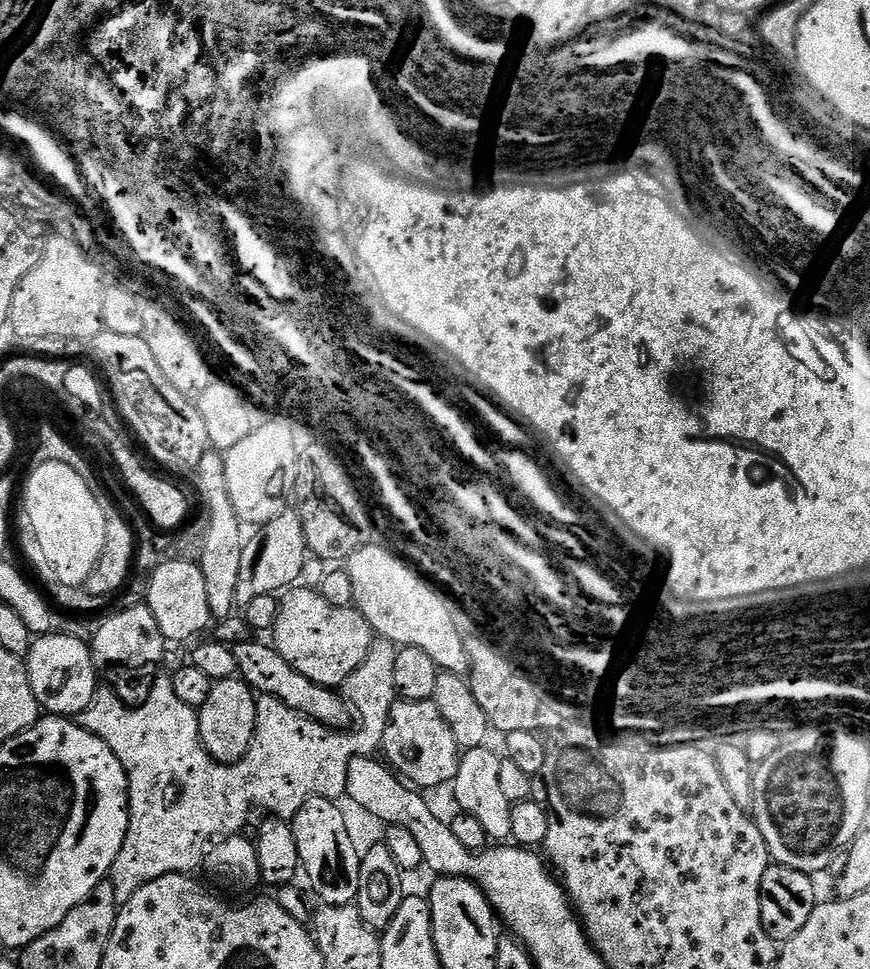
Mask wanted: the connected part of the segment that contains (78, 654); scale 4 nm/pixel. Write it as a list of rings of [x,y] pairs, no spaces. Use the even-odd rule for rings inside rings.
[[[59,630],[40,634],[33,639],[26,653],[26,667],[30,678],[30,690],[45,713],[54,716],[79,717],[96,697],[96,671],[98,665],[92,659],[92,649],[76,636],[67,636]]]

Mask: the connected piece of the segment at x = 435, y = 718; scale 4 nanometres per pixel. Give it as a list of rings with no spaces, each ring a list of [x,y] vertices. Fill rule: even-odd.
[[[397,699],[396,705],[390,710],[382,752],[388,755],[387,763],[400,776],[420,790],[436,788],[444,783],[447,785],[455,780],[462,755],[454,734],[450,734],[450,726],[446,726],[446,718],[442,718],[432,699]]]

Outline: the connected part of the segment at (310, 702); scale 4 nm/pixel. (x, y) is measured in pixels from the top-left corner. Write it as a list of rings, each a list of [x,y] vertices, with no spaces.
[[[245,638],[234,643],[231,647],[235,656],[237,671],[241,679],[253,688],[259,695],[278,698],[291,709],[300,711],[304,715],[316,720],[327,728],[336,731],[349,729],[352,724],[352,712],[347,701],[337,691],[310,682],[302,674],[298,674],[269,643],[254,642],[252,638]]]

